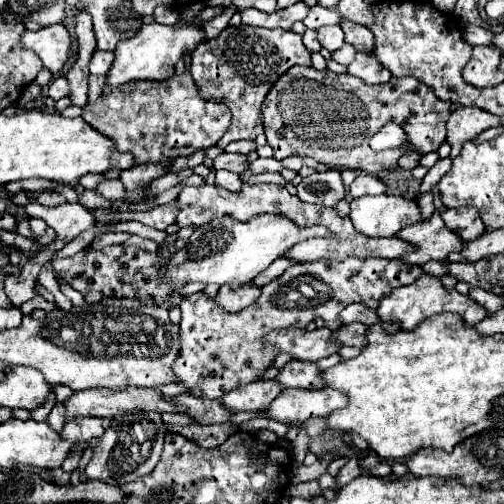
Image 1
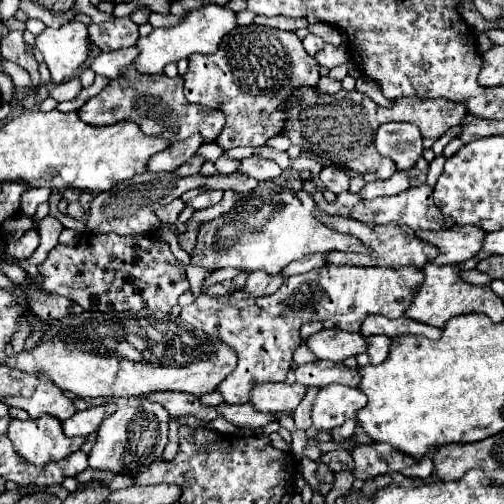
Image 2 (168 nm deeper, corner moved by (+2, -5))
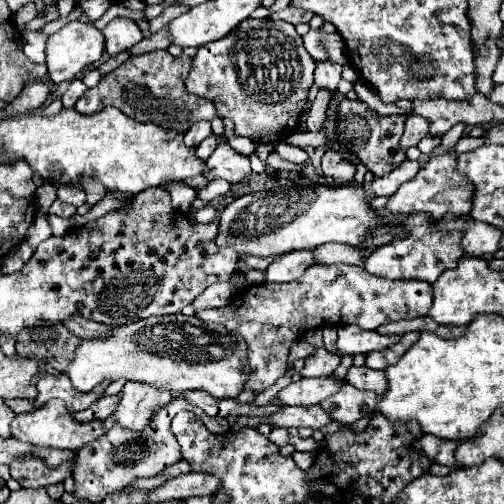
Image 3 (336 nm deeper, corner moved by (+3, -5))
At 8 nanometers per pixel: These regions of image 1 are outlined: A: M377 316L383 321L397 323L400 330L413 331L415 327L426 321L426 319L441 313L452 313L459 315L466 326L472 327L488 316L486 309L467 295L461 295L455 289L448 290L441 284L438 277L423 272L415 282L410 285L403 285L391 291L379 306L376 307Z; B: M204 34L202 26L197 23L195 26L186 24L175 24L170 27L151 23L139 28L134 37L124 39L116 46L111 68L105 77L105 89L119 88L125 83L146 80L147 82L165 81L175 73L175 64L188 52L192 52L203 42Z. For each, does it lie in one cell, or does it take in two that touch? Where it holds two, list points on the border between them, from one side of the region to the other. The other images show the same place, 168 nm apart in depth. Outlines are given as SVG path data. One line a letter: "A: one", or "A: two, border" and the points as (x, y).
A: one
B: one

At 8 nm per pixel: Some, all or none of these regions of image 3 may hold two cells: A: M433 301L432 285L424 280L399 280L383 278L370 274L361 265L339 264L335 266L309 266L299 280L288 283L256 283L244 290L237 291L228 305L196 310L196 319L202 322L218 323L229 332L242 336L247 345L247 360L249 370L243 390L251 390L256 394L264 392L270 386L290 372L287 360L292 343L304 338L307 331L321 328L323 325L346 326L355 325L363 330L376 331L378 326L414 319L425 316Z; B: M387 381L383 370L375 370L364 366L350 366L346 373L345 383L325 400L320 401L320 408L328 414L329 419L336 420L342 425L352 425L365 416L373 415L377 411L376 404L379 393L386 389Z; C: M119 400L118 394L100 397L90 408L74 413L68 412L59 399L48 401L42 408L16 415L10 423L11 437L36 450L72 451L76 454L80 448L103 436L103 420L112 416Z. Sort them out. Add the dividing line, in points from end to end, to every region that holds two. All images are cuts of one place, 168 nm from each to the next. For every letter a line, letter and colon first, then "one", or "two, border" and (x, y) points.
A: one
B: two, border (345, 383), (347, 382), (378, 394)
C: two, border (72, 413), (72, 417), (77, 422), (102, 421)

